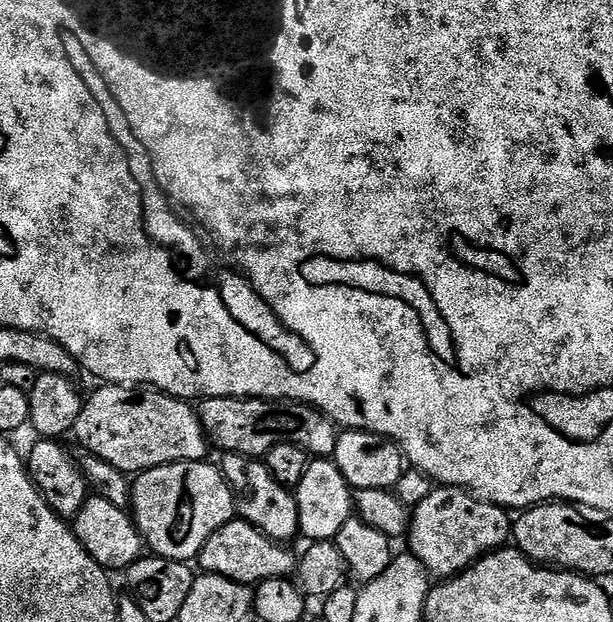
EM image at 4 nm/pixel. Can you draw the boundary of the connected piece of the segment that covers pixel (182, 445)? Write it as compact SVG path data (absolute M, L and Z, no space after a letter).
M100 385L84 400L74 436L87 454L110 461L119 471L139 473L167 463L198 463L209 458L210 444L191 402L136 385Z

